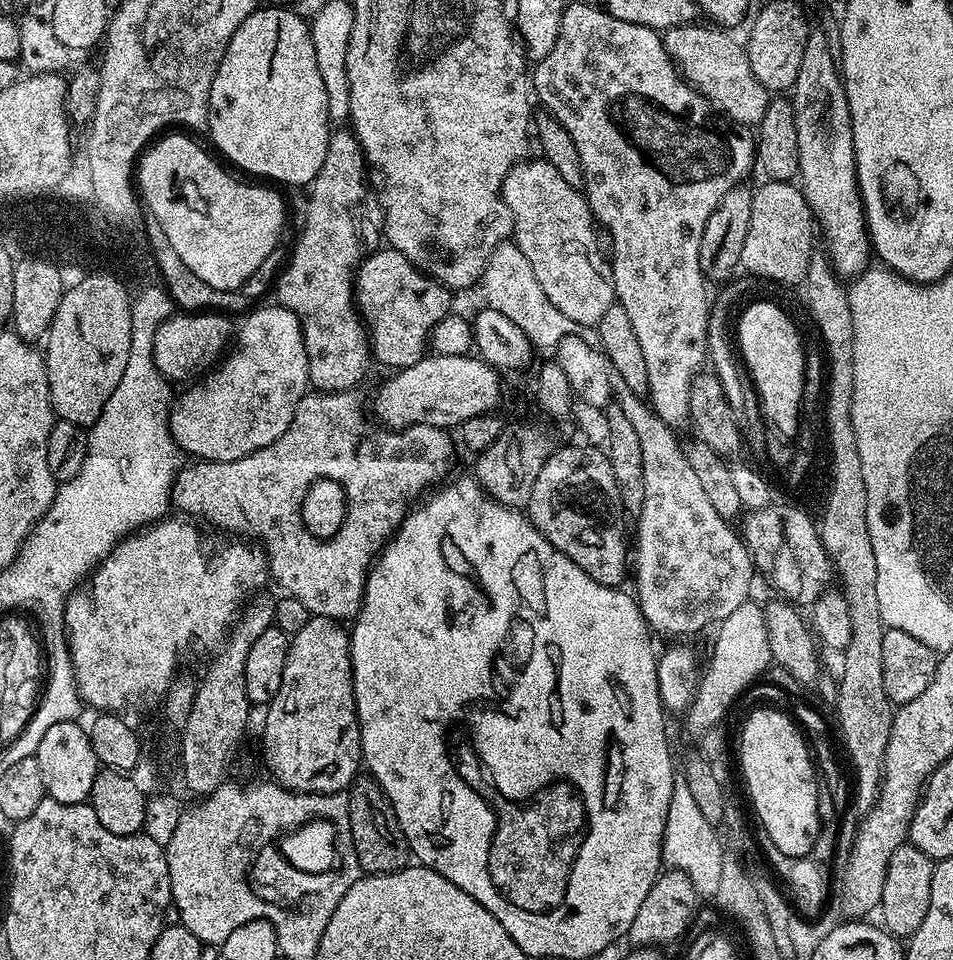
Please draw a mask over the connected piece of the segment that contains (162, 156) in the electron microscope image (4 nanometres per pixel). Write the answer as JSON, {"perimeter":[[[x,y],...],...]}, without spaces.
{"perimeter":[[[162,136],[138,160],[138,192],[143,203],[144,200],[148,203],[147,211],[158,218],[175,253],[202,282],[214,286],[216,290],[243,289],[246,278],[250,278],[250,274],[254,274],[254,270],[266,262],[270,250],[281,243],[280,231],[284,228],[283,198],[272,188],[257,188],[254,184],[233,180],[227,172],[229,169],[211,151],[208,153],[206,149],[199,148],[190,137]]]}

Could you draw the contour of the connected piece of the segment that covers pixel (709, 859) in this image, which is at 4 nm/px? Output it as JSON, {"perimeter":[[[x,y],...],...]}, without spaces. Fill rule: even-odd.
{"perimeter":[[[678,780],[671,792],[670,808],[667,811],[662,860],[669,869],[685,872],[690,882],[694,882],[694,890],[702,898],[715,897],[718,885],[722,882],[722,870],[726,863],[724,848],[715,832],[715,827],[702,815],[687,784],[683,780]]]}

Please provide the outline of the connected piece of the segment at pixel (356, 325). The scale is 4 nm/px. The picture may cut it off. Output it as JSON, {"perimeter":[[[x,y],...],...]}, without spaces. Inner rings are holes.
{"perimeter":[[[336,130],[328,137],[326,162],[312,179],[308,192],[308,213],[304,216],[304,233],[296,240],[296,249],[283,265],[274,284],[275,303],[290,310],[300,319],[302,338],[308,355],[308,379],[313,389],[321,392],[347,392],[368,372],[370,337],[354,307],[354,269],[362,259],[360,232],[356,229],[356,207],[366,192],[364,152],[348,130]]]}

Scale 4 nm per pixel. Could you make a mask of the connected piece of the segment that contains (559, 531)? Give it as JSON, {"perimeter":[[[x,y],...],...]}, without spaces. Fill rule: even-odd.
{"perimeter":[[[581,446],[582,448],[557,447],[546,460],[546,466],[542,466],[537,481],[530,490],[530,502],[526,509],[526,515],[532,521],[532,525],[540,531],[566,558],[570,558],[594,582],[602,582],[602,586],[611,588],[621,587],[625,582],[624,575],[630,572],[630,546],[626,544],[626,513],[621,506],[621,498],[618,494],[617,482],[614,479],[613,467],[608,461],[607,451],[599,447]]]}

